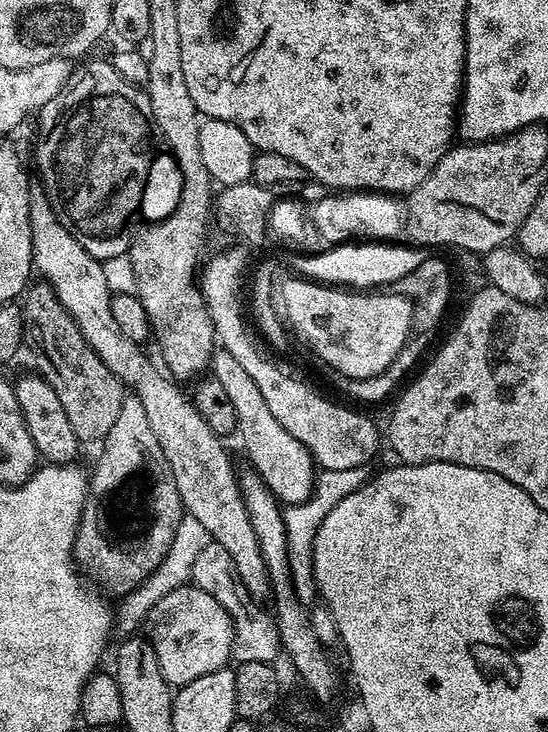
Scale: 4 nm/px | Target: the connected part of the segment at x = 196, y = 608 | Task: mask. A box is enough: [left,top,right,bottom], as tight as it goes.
[146,586,232,686]

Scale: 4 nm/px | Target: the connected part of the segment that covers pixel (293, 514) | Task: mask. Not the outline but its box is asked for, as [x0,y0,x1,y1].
[283,468,366,606]

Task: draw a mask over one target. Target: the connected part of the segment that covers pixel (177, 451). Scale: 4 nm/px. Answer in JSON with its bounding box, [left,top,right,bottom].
[28,183,272,602]

